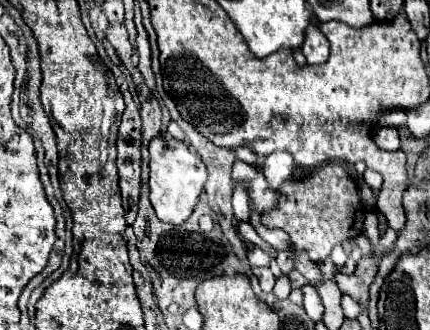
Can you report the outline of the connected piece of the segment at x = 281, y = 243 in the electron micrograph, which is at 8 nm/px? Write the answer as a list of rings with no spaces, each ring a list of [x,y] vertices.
[[[251,211],[251,223],[253,223],[253,227],[259,234],[259,236],[268,242],[271,246],[276,248],[278,251],[281,250],[289,250],[292,247],[292,242],[284,231],[278,230],[270,230],[267,229],[261,223],[261,215],[259,213],[255,213],[255,211]]]

